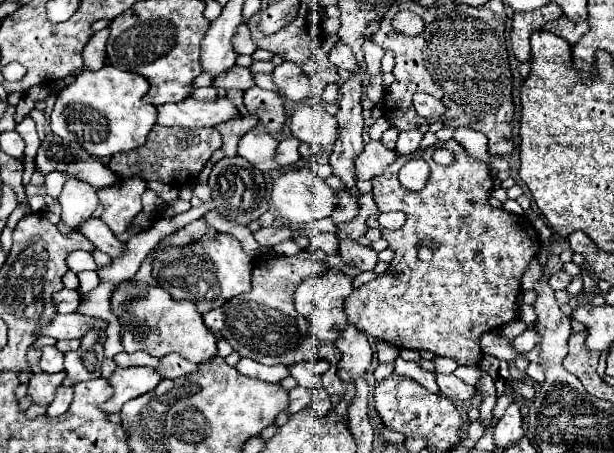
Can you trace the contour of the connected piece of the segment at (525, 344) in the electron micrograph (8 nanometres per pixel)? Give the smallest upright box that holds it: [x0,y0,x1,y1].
[511,330,539,354]

